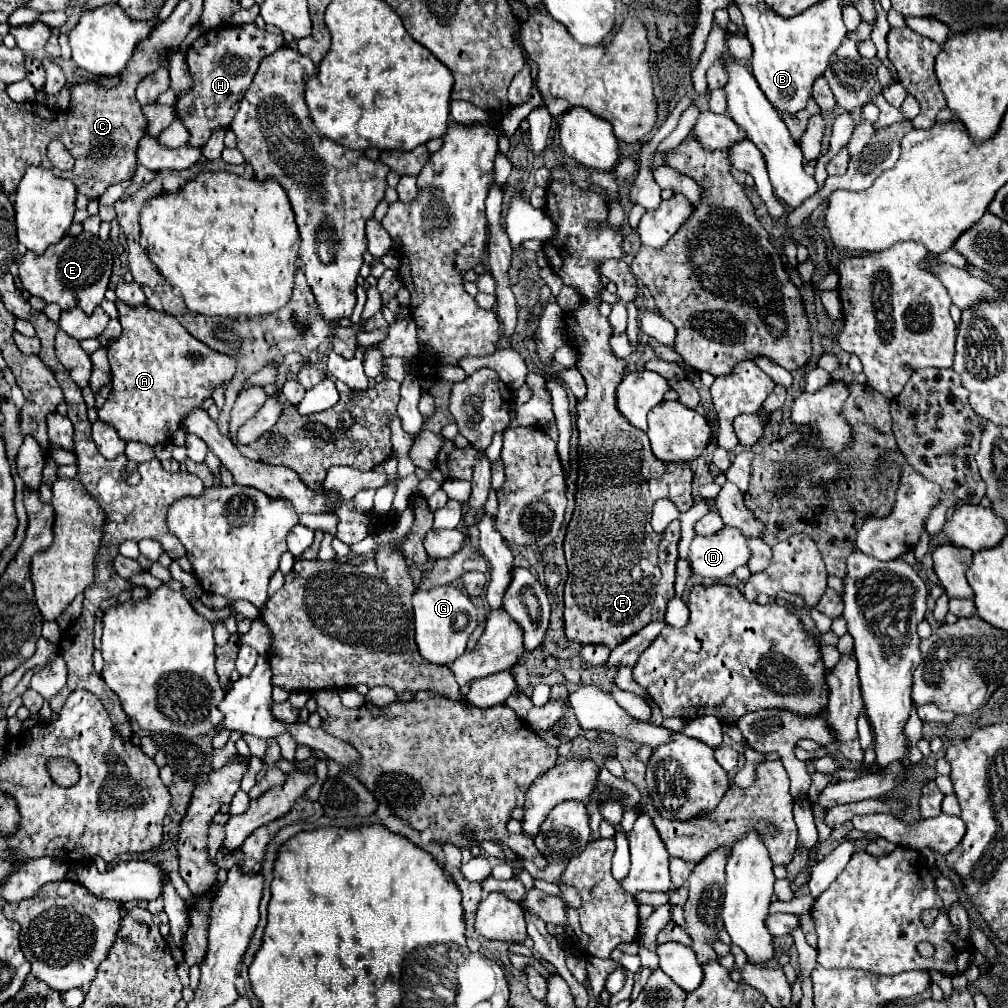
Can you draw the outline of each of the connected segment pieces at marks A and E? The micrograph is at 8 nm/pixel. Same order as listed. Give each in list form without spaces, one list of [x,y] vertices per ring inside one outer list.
[[[116,299],[118,321],[122,325],[122,335],[108,347],[108,359],[112,365],[112,395],[106,399],[104,407],[98,409],[98,419],[112,425],[124,441],[138,441],[146,445],[158,445],[172,441],[172,435],[180,429],[184,417],[202,407],[204,399],[212,397],[214,389],[232,379],[236,371],[236,361],[228,355],[208,349],[204,343],[196,341],[176,317],[154,311],[148,305],[130,307],[128,303]]]
[[[82,231],[76,237],[64,237],[60,243],[52,245],[52,249],[48,249],[48,253],[44,255],[34,255],[32,251],[26,251],[18,257],[18,263],[22,287],[30,295],[42,297],[46,303],[60,305],[62,311],[80,307],[84,313],[92,313],[104,299],[112,273],[112,253],[108,243],[88,231]]]

